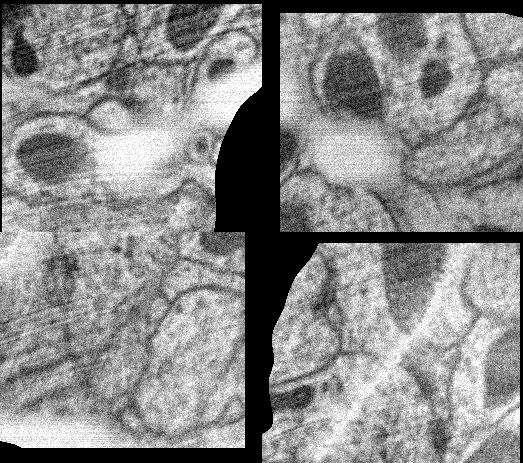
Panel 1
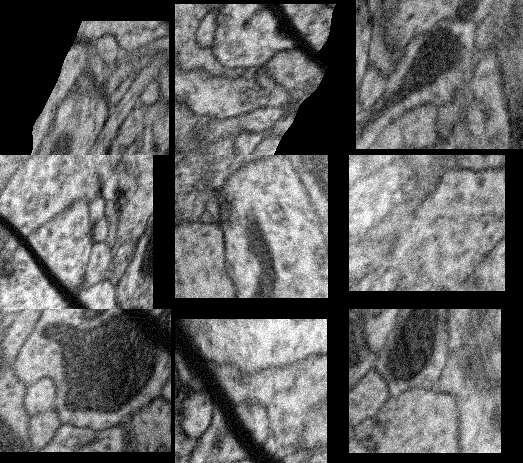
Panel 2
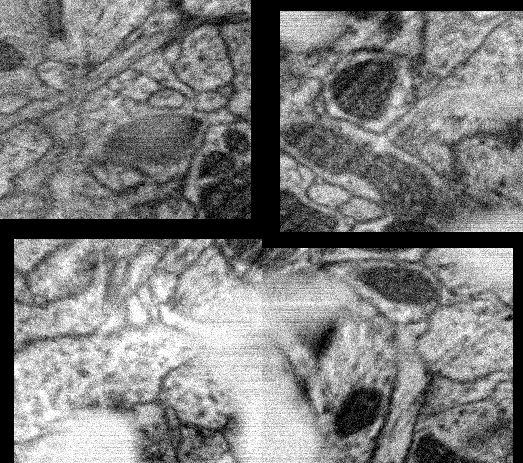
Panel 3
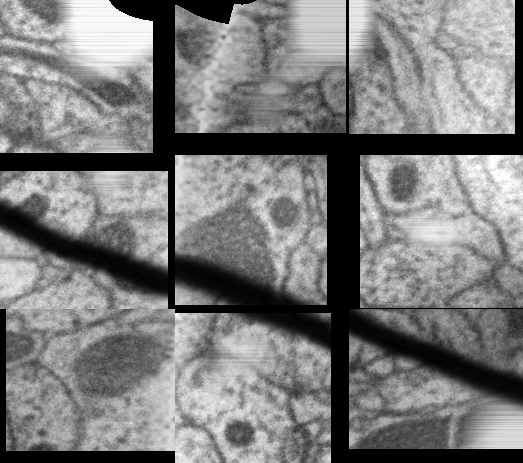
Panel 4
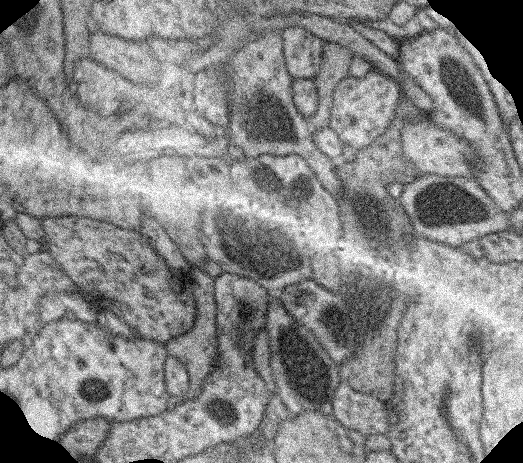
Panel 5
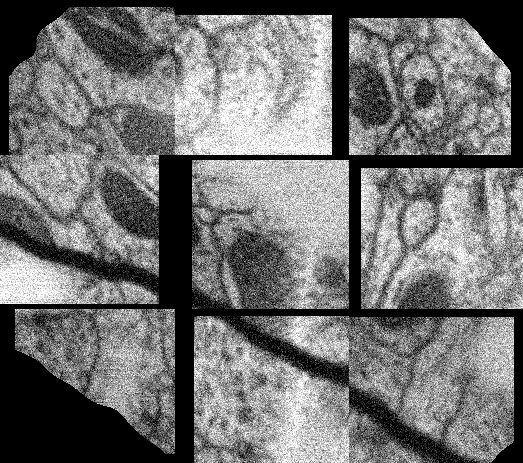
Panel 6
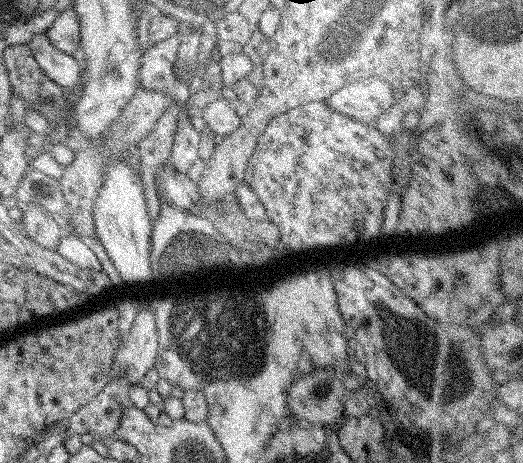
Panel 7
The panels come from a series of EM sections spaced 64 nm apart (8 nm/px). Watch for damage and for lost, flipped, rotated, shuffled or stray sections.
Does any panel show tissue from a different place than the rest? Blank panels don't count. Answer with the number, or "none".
7

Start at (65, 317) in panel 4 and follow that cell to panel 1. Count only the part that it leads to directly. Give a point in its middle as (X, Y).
(506, 282)

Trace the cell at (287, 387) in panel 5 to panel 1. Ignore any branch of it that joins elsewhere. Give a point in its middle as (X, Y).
(494, 367)

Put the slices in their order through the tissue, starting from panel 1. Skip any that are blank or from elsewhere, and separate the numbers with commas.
1, 6, 4, 2, 5, 3

